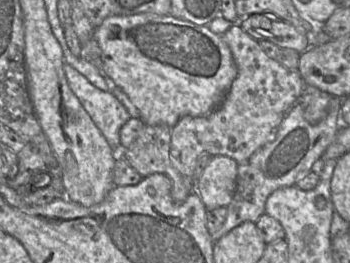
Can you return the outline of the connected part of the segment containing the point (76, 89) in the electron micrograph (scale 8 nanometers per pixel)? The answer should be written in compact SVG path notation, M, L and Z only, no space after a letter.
M64 65L68 85L111 147L119 153L120 130L132 117L112 92L100 90L70 65Z

